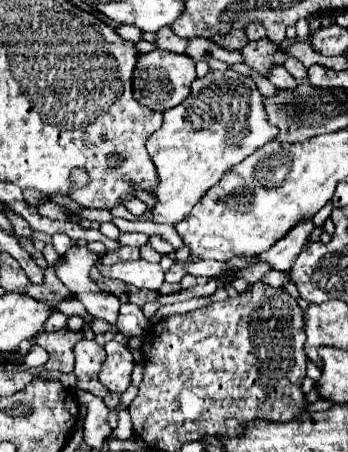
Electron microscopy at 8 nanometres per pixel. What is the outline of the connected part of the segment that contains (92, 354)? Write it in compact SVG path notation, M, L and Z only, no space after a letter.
M82 339L74 347L74 355L76 355L74 373L78 377L76 387L84 389L96 397L106 397L108 389L104 389L104 385L100 385L100 381L98 381L98 371L100 371L100 365L104 363L104 349L100 345L96 345L96 341Z

